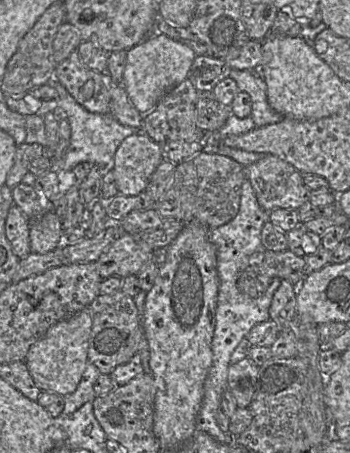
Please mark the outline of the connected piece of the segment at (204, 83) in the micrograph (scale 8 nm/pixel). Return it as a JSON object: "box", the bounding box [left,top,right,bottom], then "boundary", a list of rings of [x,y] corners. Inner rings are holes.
{"box":[187,56,231,92],"boundary":[[[196,56],[187,79],[198,92],[209,92],[222,80],[230,78],[231,68],[222,59]]]}

